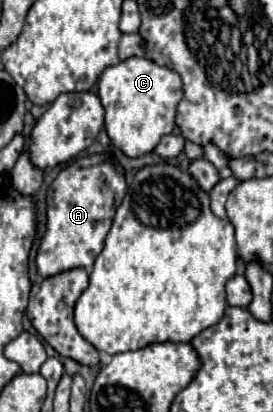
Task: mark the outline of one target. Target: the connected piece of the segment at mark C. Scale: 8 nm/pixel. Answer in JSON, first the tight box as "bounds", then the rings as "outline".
{"bounds":[97,57,183,157],"outline":[[[129,57],[107,67],[97,83],[97,93],[105,107],[105,129],[111,141],[127,157],[143,157],[157,147],[163,135],[175,127],[175,109],[183,97],[181,77],[147,57]]]}

